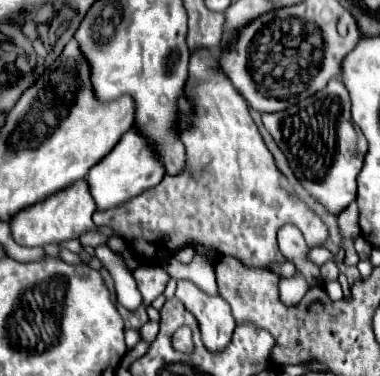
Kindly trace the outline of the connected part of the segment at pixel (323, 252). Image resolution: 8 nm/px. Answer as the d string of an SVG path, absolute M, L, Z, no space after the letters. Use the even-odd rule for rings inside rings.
M312 248L310 252L308 252L308 256L310 256L310 260L316 264L318 262L318 266L322 266L324 262L334 261L341 262L344 259L345 251L340 249L337 254L332 254L328 248Z

